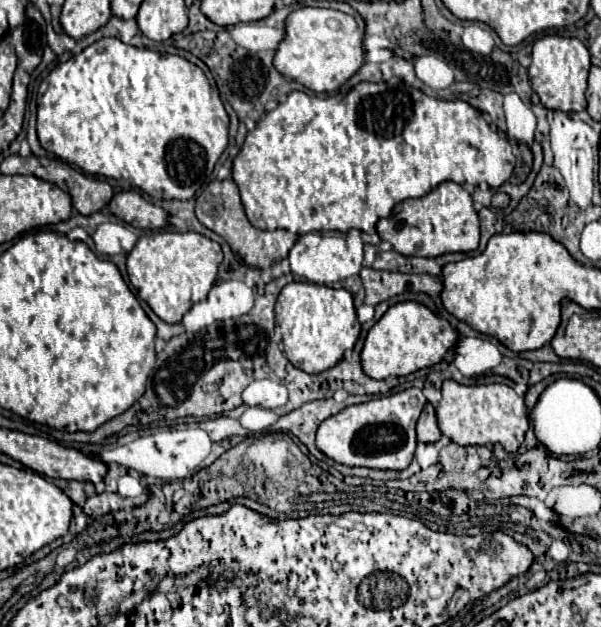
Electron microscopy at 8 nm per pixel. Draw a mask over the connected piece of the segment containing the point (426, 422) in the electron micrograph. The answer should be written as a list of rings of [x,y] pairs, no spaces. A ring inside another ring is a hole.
[[[431,403],[425,405],[419,423],[417,423],[417,441],[423,443],[435,443],[441,439],[441,431],[437,425],[437,417],[435,417],[435,407]]]

